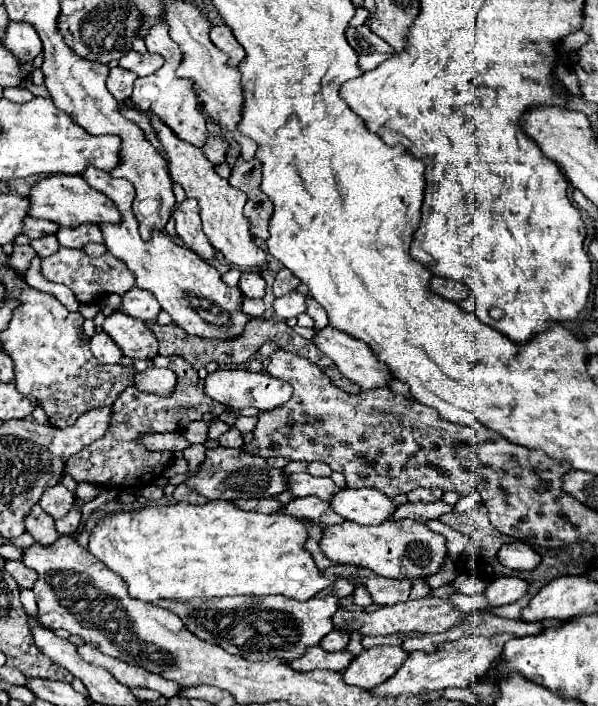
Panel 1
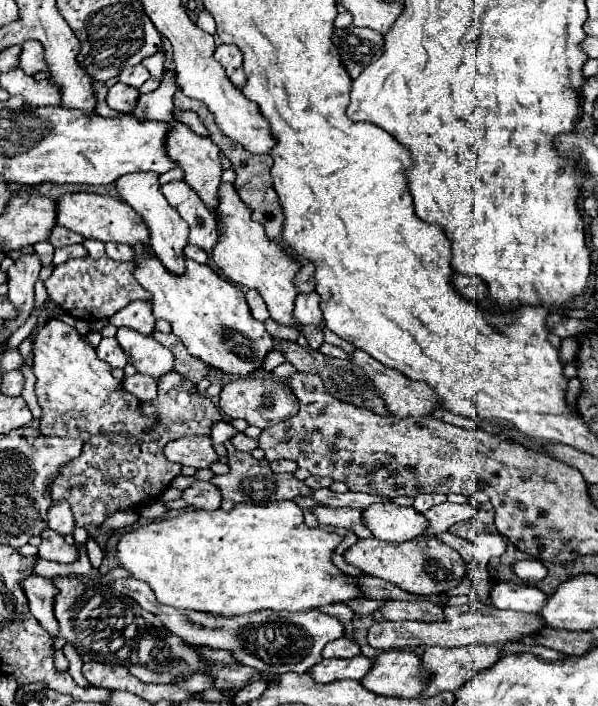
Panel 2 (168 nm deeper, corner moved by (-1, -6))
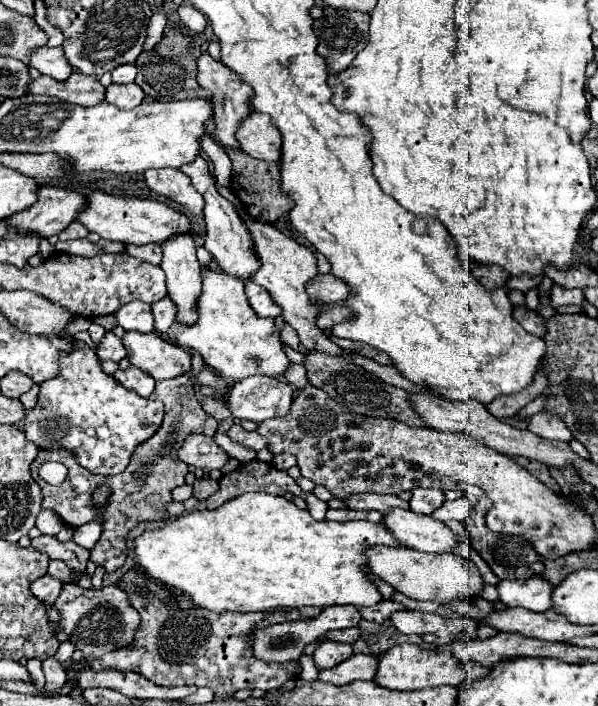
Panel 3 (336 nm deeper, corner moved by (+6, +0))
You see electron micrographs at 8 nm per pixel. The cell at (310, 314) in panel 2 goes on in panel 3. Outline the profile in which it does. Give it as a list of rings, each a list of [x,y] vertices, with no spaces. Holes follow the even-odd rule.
[[[318,274],[312,282],[306,284],[306,294],[316,306],[342,302],[346,298],[346,284],[342,284],[342,280],[332,274]]]

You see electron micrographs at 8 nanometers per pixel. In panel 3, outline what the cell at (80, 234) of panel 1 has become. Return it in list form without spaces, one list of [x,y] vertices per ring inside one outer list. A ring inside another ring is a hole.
[[[126,244],[124,246],[124,252],[138,258],[138,260],[144,260],[144,262],[150,262],[154,266],[160,264],[160,244],[144,244],[144,246],[134,246],[134,244]]]

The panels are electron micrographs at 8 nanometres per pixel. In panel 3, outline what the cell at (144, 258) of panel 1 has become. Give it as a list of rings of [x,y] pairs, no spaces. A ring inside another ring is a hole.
[[[208,266],[200,268],[202,294],[196,300],[198,320],[194,324],[174,324],[168,330],[170,340],[180,348],[190,348],[200,352],[206,364],[214,372],[230,380],[242,380],[254,374],[280,376],[288,368],[290,360],[282,352],[280,334],[274,328],[272,318],[258,318],[250,304],[246,304],[244,282],[226,274],[212,270]]]

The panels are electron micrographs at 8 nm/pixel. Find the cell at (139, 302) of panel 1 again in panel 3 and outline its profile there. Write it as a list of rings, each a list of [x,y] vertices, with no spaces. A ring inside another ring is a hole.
[[[132,300],[124,306],[120,306],[120,310],[114,314],[116,322],[124,328],[124,330],[136,330],[136,332],[156,332],[154,330],[154,316],[152,316],[152,308],[148,302],[142,300]]]

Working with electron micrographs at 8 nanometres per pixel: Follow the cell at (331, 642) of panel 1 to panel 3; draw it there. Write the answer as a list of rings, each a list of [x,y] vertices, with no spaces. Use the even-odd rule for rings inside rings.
[[[322,640],[318,642],[312,658],[316,662],[316,666],[322,668],[332,668],[334,664],[340,664],[342,660],[352,656],[352,644],[344,644],[344,642],[334,642],[334,640]]]

